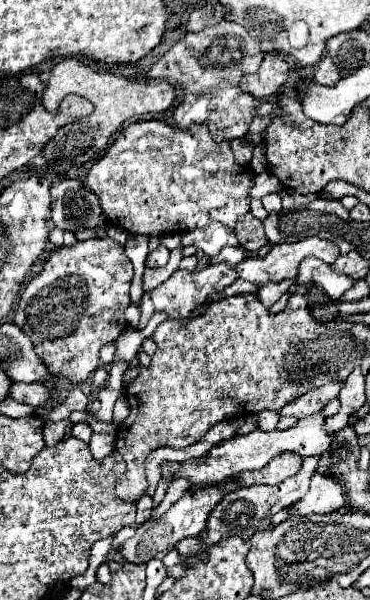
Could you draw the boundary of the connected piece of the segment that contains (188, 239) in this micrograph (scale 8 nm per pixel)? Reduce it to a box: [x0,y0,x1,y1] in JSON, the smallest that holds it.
[182,225,239,257]

